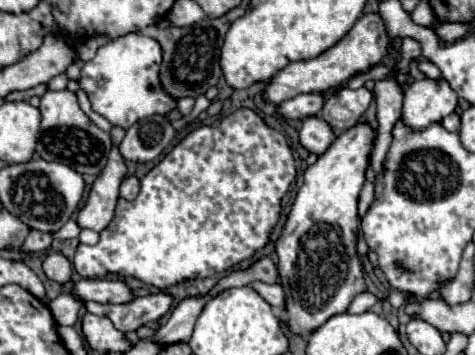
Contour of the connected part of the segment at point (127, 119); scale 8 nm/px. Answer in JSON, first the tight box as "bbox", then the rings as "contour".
{"bbox":[78,33,176,131],"contour":[[[128,33],[100,47],[96,57],[82,65],[78,83],[86,91],[92,109],[106,117],[114,127],[122,127],[126,131],[144,117],[152,117],[154,113],[166,115],[176,109],[176,101],[172,101],[160,85],[160,61],[162,49],[156,39]]]}

